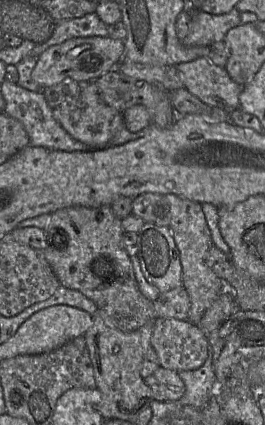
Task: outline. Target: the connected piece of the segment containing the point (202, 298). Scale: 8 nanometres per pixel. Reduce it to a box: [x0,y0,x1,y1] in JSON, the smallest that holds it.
[163,194,224,325]

